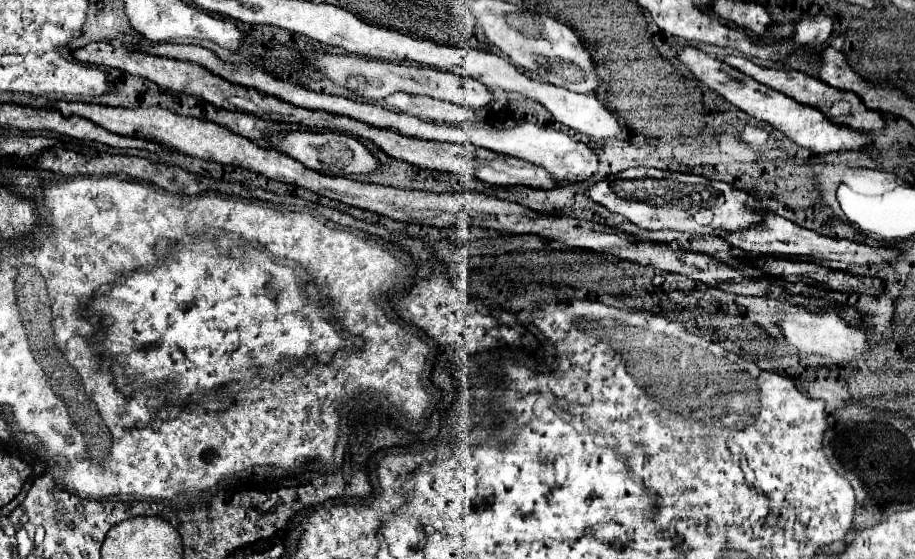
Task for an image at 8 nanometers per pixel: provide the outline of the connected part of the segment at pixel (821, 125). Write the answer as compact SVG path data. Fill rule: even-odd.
M684 47L684 49L676 51L676 59L684 67L688 67L690 73L698 81L702 81L710 91L724 97L732 105L738 105L738 109L742 109L750 117L756 117L758 121L764 121L764 123L772 125L774 129L782 131L792 141L796 141L800 147L806 147L816 155L832 153L832 151L862 149L866 143L872 141L870 133L856 133L856 131L850 131L848 127L834 125L830 119L824 117L824 113L820 113L820 111L816 111L812 107L800 105L800 103L792 101L790 97L780 95L774 89L768 89L768 87L760 85L758 81L752 81L750 77L744 77L744 73L738 73L738 69L732 69L730 65L724 65L720 59L714 59L714 57L706 55L706 53L702 53L702 51L698 51L696 47Z

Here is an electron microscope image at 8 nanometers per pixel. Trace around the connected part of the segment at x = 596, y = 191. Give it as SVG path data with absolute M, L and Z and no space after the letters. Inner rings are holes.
M632 167L604 177L602 181L588 183L584 187L584 195L604 205L612 213L624 215L628 221L642 229L676 229L690 235L710 235L718 227L726 231L736 231L760 221L758 201L742 189L734 189L728 183L710 181L700 175L672 173L652 167ZM702 209L712 211L712 221L708 225L700 225L694 219L696 213Z

